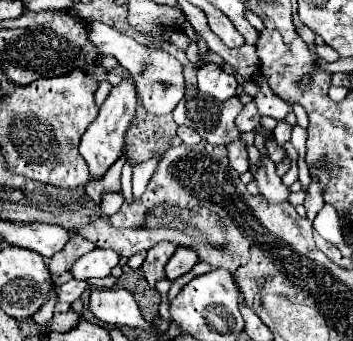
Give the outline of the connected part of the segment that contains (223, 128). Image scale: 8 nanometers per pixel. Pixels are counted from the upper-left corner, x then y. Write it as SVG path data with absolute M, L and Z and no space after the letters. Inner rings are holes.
M187 87L183 101L173 111L173 119L177 125L185 125L195 129L203 141L211 145L227 147L231 141L241 137L235 127L235 117L243 109L237 97L227 99L225 103L207 97L207 93L197 87Z

